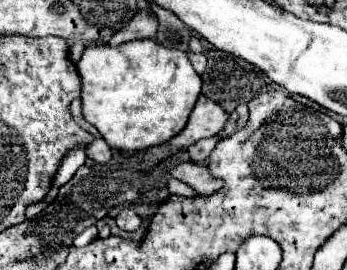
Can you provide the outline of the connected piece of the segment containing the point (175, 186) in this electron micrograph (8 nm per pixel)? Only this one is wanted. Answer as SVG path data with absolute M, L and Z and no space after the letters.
M171 178L171 180L167 182L167 188L169 188L171 194L181 194L181 196L193 196L193 194L197 194L191 186L187 186L185 182L175 180L175 178Z

